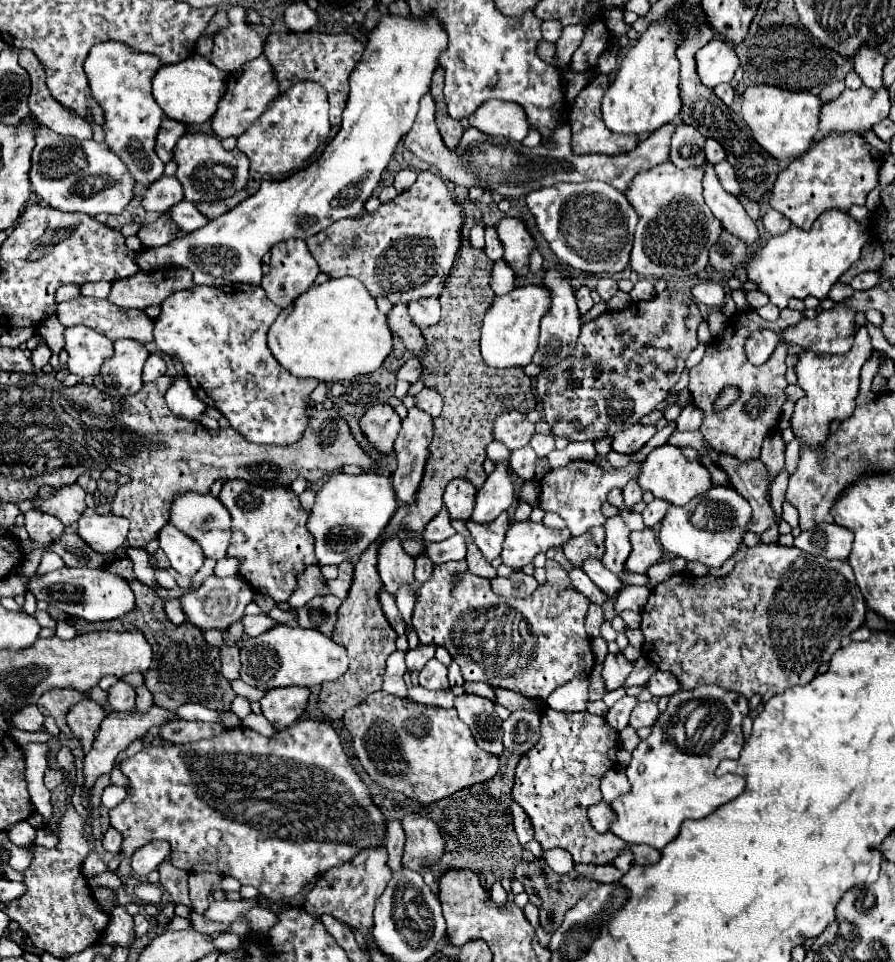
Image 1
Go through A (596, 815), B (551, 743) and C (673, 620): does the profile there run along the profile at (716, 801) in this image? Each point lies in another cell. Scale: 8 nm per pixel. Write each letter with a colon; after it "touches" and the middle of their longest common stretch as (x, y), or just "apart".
A: touches (611, 818)
B: touches (634, 843)
C: touches (721, 687)

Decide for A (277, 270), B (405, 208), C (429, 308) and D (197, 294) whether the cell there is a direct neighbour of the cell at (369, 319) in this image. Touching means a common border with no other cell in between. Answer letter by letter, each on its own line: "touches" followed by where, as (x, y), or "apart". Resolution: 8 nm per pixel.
A: touches (297, 298)
B: touches (358, 280)
C: apart
D: touches (278, 361)

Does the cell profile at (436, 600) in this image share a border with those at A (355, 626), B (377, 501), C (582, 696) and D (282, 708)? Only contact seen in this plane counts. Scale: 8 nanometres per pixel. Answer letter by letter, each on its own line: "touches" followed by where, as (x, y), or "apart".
A: apart
B: apart
C: touches (564, 684)
D: apart

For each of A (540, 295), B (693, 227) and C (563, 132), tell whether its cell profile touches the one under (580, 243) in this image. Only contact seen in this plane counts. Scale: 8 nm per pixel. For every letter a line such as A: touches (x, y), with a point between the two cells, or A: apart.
A: apart
B: touches (635, 226)
C: touches (576, 182)

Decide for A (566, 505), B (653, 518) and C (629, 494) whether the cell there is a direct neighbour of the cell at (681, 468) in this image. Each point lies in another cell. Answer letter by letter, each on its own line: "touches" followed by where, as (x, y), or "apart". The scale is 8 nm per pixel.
A: touches (638, 472)
B: touches (663, 500)
C: touches (639, 485)

